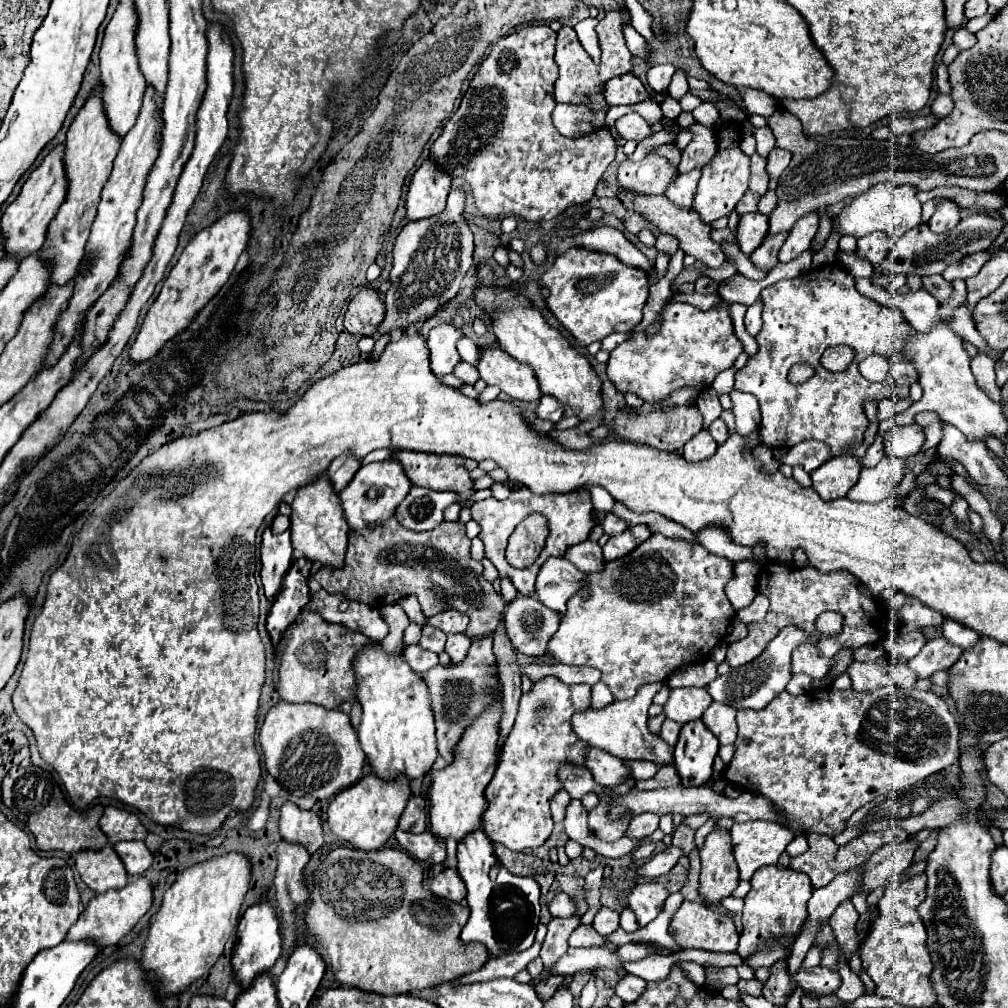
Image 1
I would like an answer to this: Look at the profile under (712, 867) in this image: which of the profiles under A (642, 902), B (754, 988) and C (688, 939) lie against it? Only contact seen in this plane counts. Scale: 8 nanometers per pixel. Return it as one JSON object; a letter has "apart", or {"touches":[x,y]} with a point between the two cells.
{"A":"apart","B":"apart","C":{"touches":[705,902]}}

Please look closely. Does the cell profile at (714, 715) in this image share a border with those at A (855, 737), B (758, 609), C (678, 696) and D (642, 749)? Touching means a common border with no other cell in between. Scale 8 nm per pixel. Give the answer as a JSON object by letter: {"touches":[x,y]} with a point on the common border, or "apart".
{"A":{"touches":[736,726]},"B":"apart","C":{"touches":[706,709]},"D":"apart"}

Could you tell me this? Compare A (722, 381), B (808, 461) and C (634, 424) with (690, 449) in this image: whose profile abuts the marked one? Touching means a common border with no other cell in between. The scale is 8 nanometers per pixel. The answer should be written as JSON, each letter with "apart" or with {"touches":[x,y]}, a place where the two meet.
{"A":"apart","B":"apart","C":{"touches":[692,437]}}

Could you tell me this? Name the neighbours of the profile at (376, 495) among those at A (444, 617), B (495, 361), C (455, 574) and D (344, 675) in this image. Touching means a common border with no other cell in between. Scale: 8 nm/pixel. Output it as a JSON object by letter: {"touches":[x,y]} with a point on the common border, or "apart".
{"A":"apart","B":"apart","C":{"touches":[372,526]},"D":"apart"}

